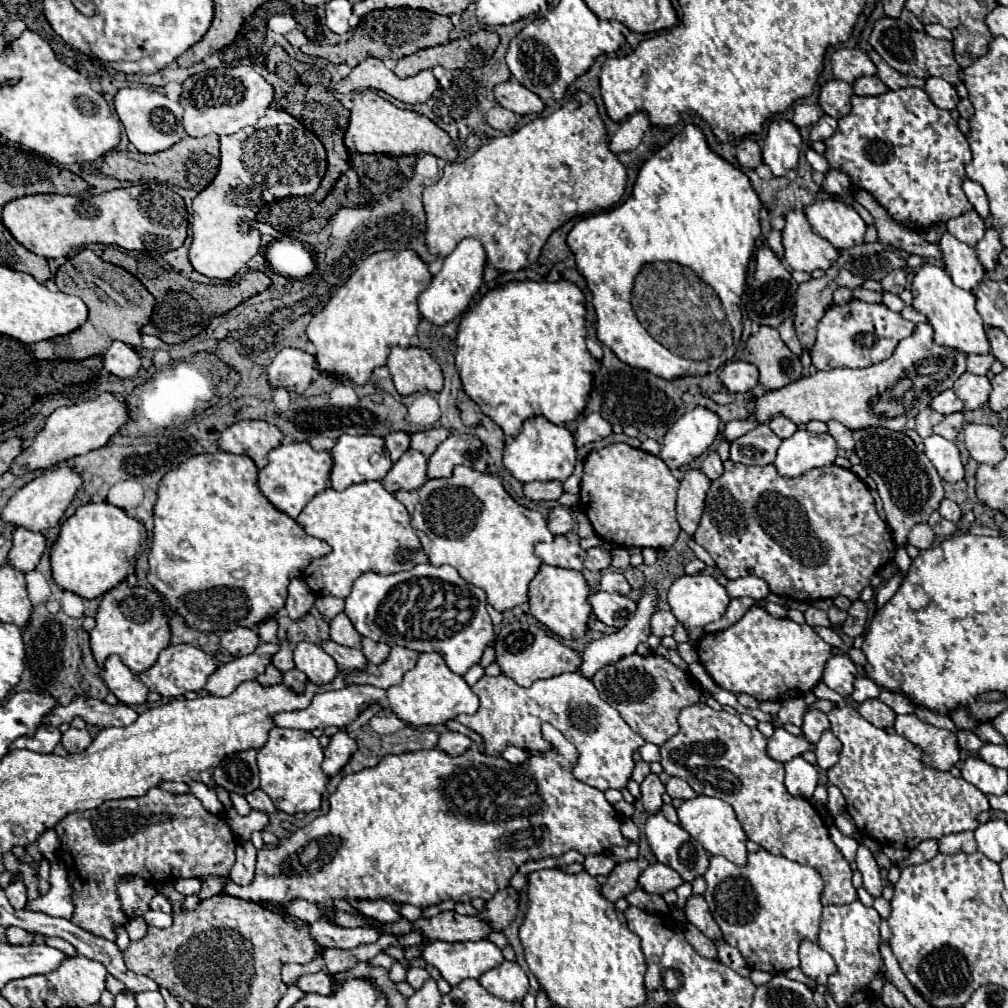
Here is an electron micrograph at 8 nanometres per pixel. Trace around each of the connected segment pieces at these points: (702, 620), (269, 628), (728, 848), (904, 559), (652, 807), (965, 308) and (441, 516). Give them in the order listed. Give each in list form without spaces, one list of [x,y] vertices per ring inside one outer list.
[[[697,573],[697,575],[683,575],[683,577],[679,577],[671,585],[671,589],[667,593],[667,601],[669,601],[671,611],[677,617],[677,621],[681,621],[687,627],[689,637],[691,637],[691,643],[695,643],[703,635],[703,627],[707,623],[719,621],[725,615],[731,597],[729,597],[727,589],[715,577]]]
[[[269,617],[265,619],[259,627],[257,627],[257,633],[259,633],[259,639],[265,641],[265,643],[275,643],[277,641],[277,619],[275,617]]]
[[[697,795],[695,799],[683,801],[681,807],[677,809],[677,815],[679,815],[679,825],[693,839],[697,839],[705,847],[705,851],[709,851],[711,855],[723,855],[725,859],[729,859],[731,863],[737,863],[737,865],[747,863],[747,849],[745,849],[747,835],[745,835],[741,823],[737,821],[735,811],[729,803],[725,803],[717,797]]]
[[[899,547],[896,550],[894,562],[897,564],[898,568],[900,569],[900,571],[905,577],[905,575],[907,574],[911,566],[911,562],[912,562],[905,547]]]
[[[649,773],[645,777],[645,781],[641,783],[641,799],[643,799],[643,805],[649,813],[655,813],[655,811],[661,809],[661,805],[663,805],[661,795],[663,793],[665,793],[665,785],[661,783],[659,775]]]
[[[923,263],[919,271],[915,273],[913,285],[913,307],[927,317],[927,321],[935,329],[935,343],[945,345],[945,347],[955,347],[963,353],[989,353],[991,345],[985,335],[985,323],[981,315],[975,309],[977,297],[973,291],[965,291],[953,283],[953,279],[947,275],[943,265],[937,263]]]
[[[455,467],[453,475],[447,479],[429,479],[419,489],[419,505],[411,515],[411,525],[421,535],[421,545],[429,557],[431,565],[451,565],[459,575],[475,585],[485,589],[487,601],[497,611],[513,609],[527,601],[527,589],[531,579],[541,567],[539,555],[535,555],[535,543],[551,541],[553,535],[547,527],[547,519],[535,511],[519,505],[503,487],[501,479],[491,473],[481,473],[471,467]]]

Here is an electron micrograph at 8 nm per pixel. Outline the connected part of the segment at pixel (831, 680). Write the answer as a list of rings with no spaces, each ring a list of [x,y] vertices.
[[[833,655],[823,671],[823,683],[841,693],[841,695],[851,695],[853,693],[853,681],[855,681],[857,669],[855,663],[849,659],[849,655]]]

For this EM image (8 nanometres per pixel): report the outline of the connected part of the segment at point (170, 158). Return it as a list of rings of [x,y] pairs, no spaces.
[[[213,133],[205,137],[185,137],[173,147],[153,155],[143,155],[139,151],[111,151],[103,157],[101,173],[129,183],[137,183],[141,179],[145,181],[155,179],[161,183],[203,191],[213,181],[217,167],[219,167],[219,137]]]

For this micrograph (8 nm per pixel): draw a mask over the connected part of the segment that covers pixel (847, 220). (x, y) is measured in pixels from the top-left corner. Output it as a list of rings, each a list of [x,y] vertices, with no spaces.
[[[823,199],[807,205],[805,213],[813,231],[823,235],[837,249],[863,243],[867,225],[851,205],[839,199]]]

